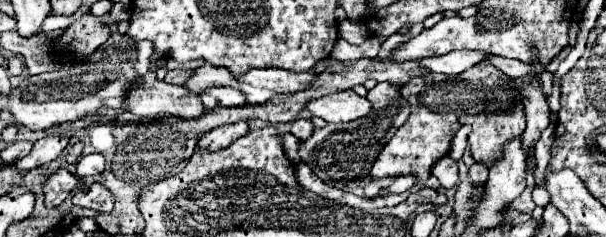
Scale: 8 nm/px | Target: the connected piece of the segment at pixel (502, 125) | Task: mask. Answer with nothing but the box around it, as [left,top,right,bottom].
[464,103,526,165]

